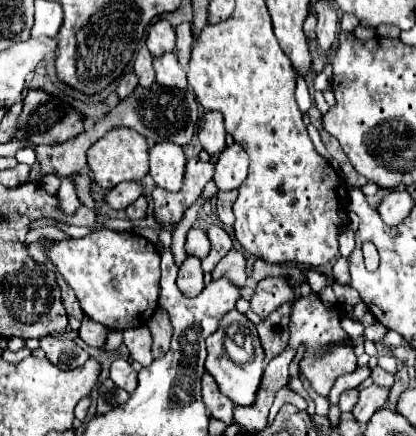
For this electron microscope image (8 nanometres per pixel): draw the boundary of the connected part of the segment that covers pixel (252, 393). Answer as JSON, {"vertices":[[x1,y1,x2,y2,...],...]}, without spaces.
{"vertices":[[224,329,212,333,206,339,208,357,206,357,206,371,216,379,218,389,240,407,250,407,256,401,256,391,262,381,264,373,264,357,256,357,254,361,238,367,224,349]]}

